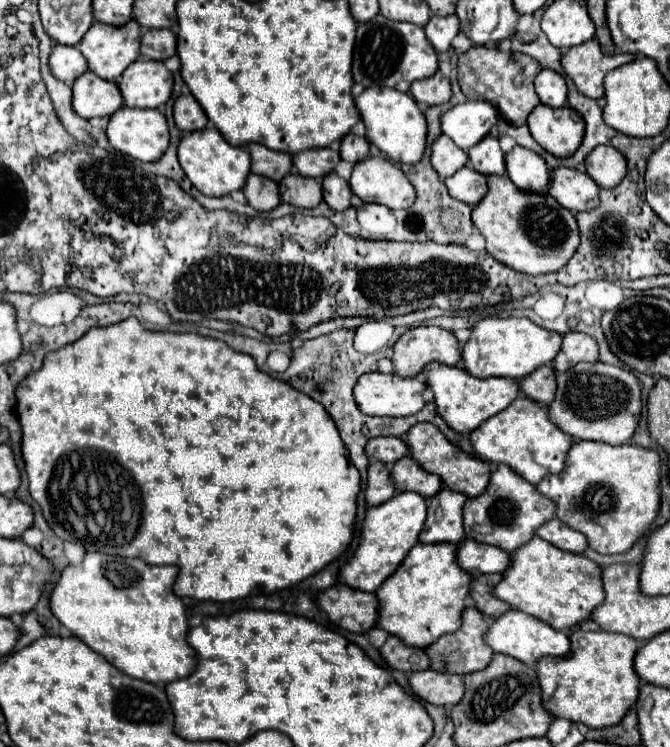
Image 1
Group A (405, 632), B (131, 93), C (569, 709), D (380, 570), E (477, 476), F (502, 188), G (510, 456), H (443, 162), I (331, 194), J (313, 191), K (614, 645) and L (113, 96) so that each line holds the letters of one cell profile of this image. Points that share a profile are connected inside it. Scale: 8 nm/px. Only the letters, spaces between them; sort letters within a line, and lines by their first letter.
A
B
C K
D
E
F
G
H
I
J
L

